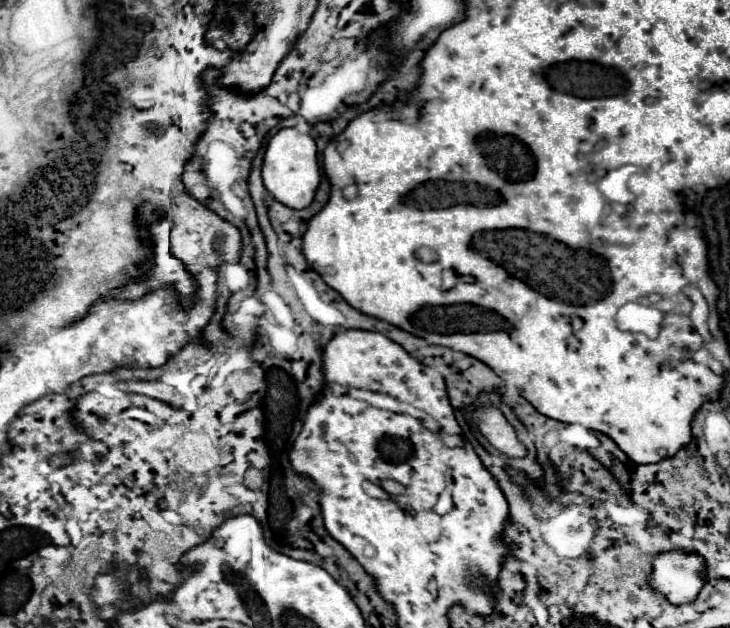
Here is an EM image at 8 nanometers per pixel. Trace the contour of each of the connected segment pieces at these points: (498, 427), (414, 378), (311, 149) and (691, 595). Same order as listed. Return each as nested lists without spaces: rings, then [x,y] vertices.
[[[487,409],[477,413],[479,417],[479,429],[487,437],[487,441],[499,449],[507,457],[523,457],[527,451],[525,447],[517,441],[513,427],[507,423],[501,411],[497,409]]]
[[[353,329],[337,333],[323,351],[323,369],[327,383],[355,385],[369,391],[387,393],[431,415],[441,425],[443,431],[461,431],[455,419],[455,411],[449,403],[443,375],[431,367],[425,367],[421,361],[411,357],[401,345],[393,343],[381,333],[353,331]]]
[[[279,129],[265,151],[263,161],[263,183],[267,191],[283,205],[291,209],[305,209],[313,203],[315,193],[321,183],[319,161],[317,161],[317,145],[307,133],[299,133],[297,129]]]
[[[673,549],[673,551],[663,551],[655,555],[653,559],[653,571],[649,575],[649,587],[653,591],[659,591],[671,605],[687,605],[693,603],[699,597],[699,591],[707,583],[705,579],[707,571],[707,561],[703,555],[695,551],[683,551],[683,549]]]

